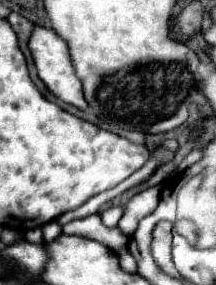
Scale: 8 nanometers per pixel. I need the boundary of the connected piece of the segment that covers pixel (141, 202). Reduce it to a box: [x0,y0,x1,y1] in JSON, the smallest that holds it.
[118,186,160,236]

